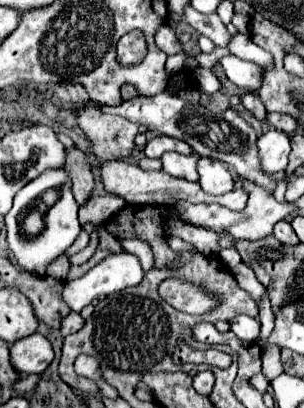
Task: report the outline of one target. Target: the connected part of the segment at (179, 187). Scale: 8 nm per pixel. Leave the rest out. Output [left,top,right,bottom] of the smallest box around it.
[96,161,246,210]

